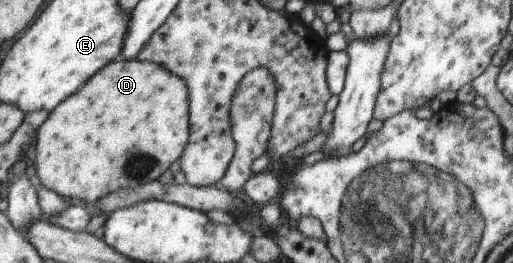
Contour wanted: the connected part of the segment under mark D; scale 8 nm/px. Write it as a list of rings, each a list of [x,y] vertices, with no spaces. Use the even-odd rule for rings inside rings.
[[[117,58],[58,104],[41,124],[33,142],[33,163],[41,185],[66,200],[91,206],[113,190],[157,181],[179,160],[188,138],[185,82],[155,62]]]

